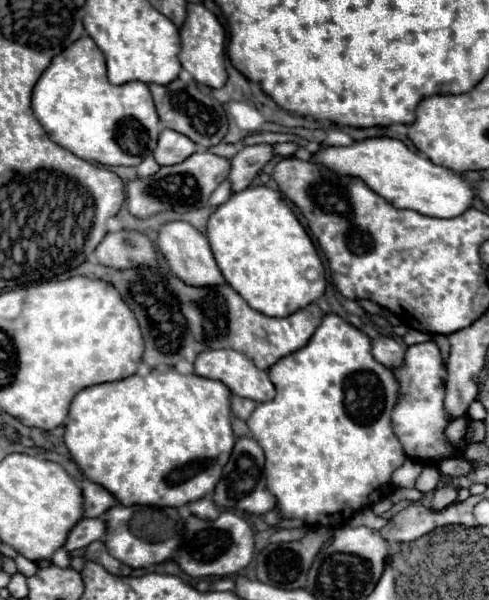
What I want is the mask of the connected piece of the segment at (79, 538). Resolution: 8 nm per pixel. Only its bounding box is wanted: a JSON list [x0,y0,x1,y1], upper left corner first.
[64,519,106,551]

